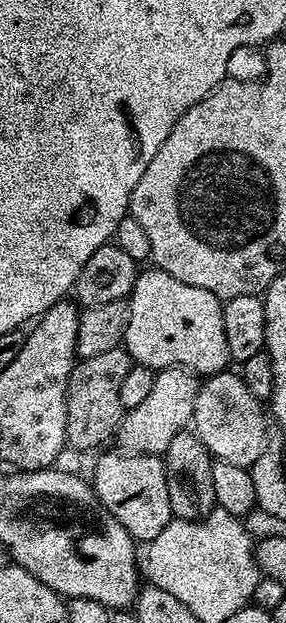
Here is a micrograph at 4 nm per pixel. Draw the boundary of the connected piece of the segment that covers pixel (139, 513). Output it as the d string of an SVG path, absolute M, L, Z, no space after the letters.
M113 451L99 456L92 470L94 493L100 503L128 531L135 542L145 543L156 539L172 520L168 503L168 479L163 458L149 453Z

